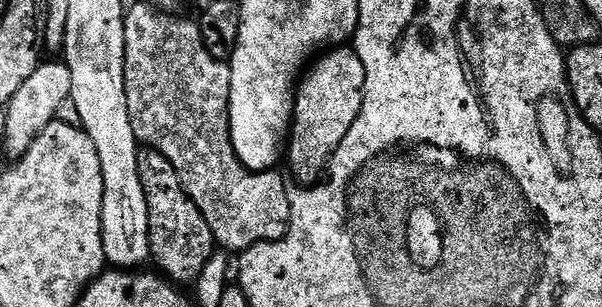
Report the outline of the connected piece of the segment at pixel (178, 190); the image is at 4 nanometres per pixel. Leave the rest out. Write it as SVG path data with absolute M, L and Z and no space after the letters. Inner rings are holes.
M146 149L138 156L140 185L144 185L144 197L148 197L148 229L150 230L150 254L159 263L161 274L175 284L193 284L204 269L210 256L215 254L216 244L204 213L188 197L176 169L159 151Z

